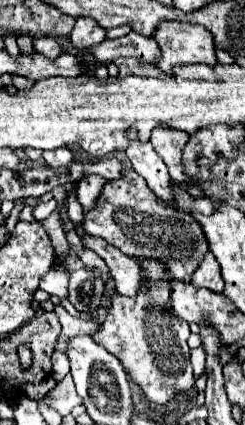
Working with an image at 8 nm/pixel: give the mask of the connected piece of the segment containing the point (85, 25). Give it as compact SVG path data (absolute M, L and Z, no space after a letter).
M78 18L74 30L70 32L70 40L72 44L78 48L78 52L88 52L94 44L104 42L106 30L102 26L98 26L98 22L90 20L90 18Z

